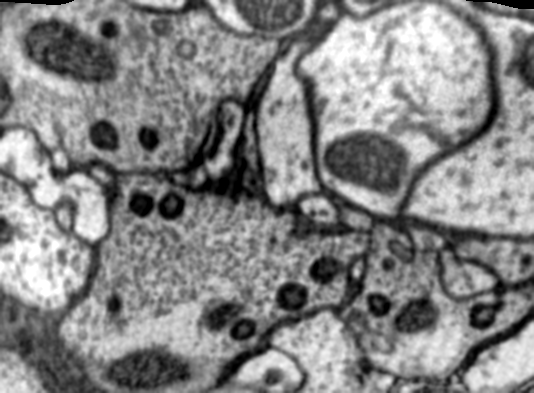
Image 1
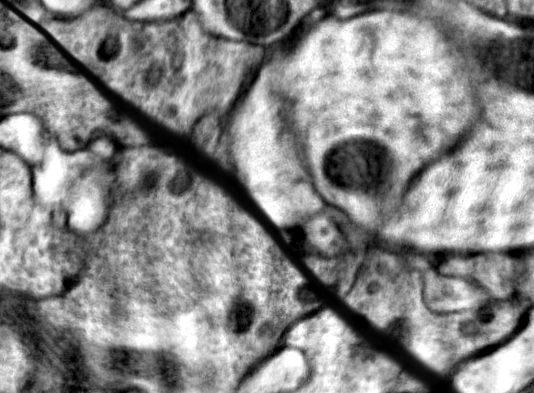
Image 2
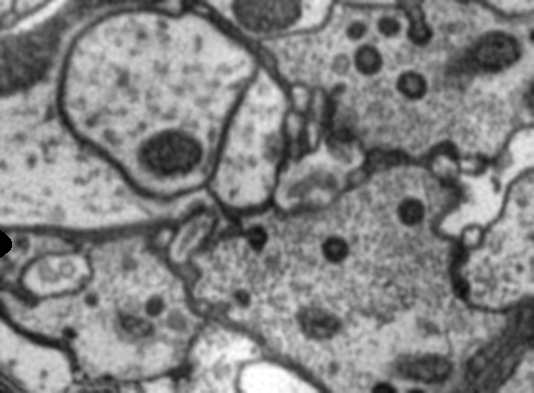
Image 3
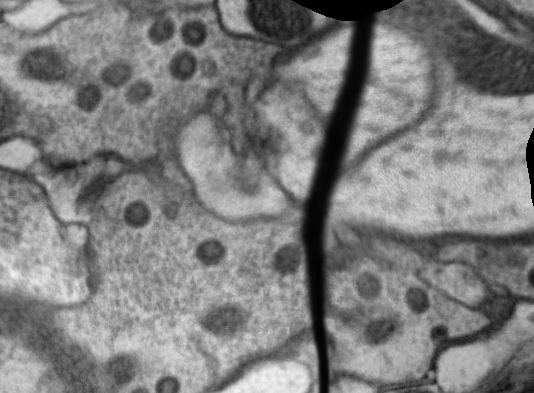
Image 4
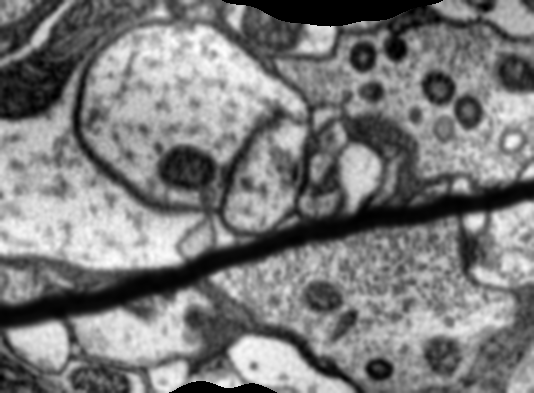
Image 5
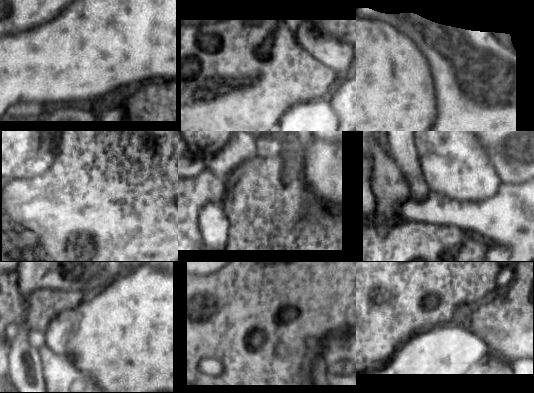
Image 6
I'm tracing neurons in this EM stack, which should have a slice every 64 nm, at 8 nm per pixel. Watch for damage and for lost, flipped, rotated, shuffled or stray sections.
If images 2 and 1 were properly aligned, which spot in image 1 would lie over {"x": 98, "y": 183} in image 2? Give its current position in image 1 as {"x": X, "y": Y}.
{"x": 95, "y": 202}

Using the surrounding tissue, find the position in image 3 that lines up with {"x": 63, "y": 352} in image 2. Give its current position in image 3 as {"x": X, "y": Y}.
{"x": 478, "y": 365}

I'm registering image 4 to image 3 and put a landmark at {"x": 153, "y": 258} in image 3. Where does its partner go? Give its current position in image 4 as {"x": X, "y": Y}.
{"x": 357, "y": 254}

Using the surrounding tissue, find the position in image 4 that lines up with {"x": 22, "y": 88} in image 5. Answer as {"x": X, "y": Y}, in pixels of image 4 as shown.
{"x": 497, "y": 70}

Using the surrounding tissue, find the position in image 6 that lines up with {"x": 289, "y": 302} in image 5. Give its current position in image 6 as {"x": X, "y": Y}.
{"x": 415, "y": 304}

